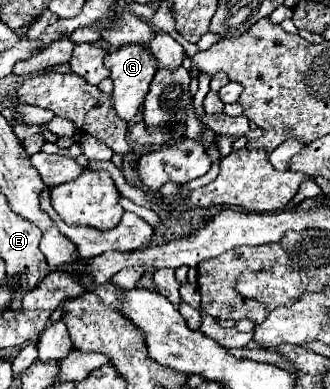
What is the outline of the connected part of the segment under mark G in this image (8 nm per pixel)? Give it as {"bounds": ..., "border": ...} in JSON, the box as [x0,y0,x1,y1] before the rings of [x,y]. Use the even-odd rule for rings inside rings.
{"bounds":[105,44,157,122],"border":[[[131,44],[131,46],[121,46],[121,48],[113,50],[113,52],[109,52],[107,58],[105,58],[105,66],[111,70],[111,80],[115,84],[115,90],[111,94],[113,110],[121,120],[129,122],[129,120],[135,118],[135,114],[139,112],[139,108],[143,104],[145,94],[149,92],[151,80],[153,80],[153,76],[157,72],[157,60],[149,54],[147,46]]]}

